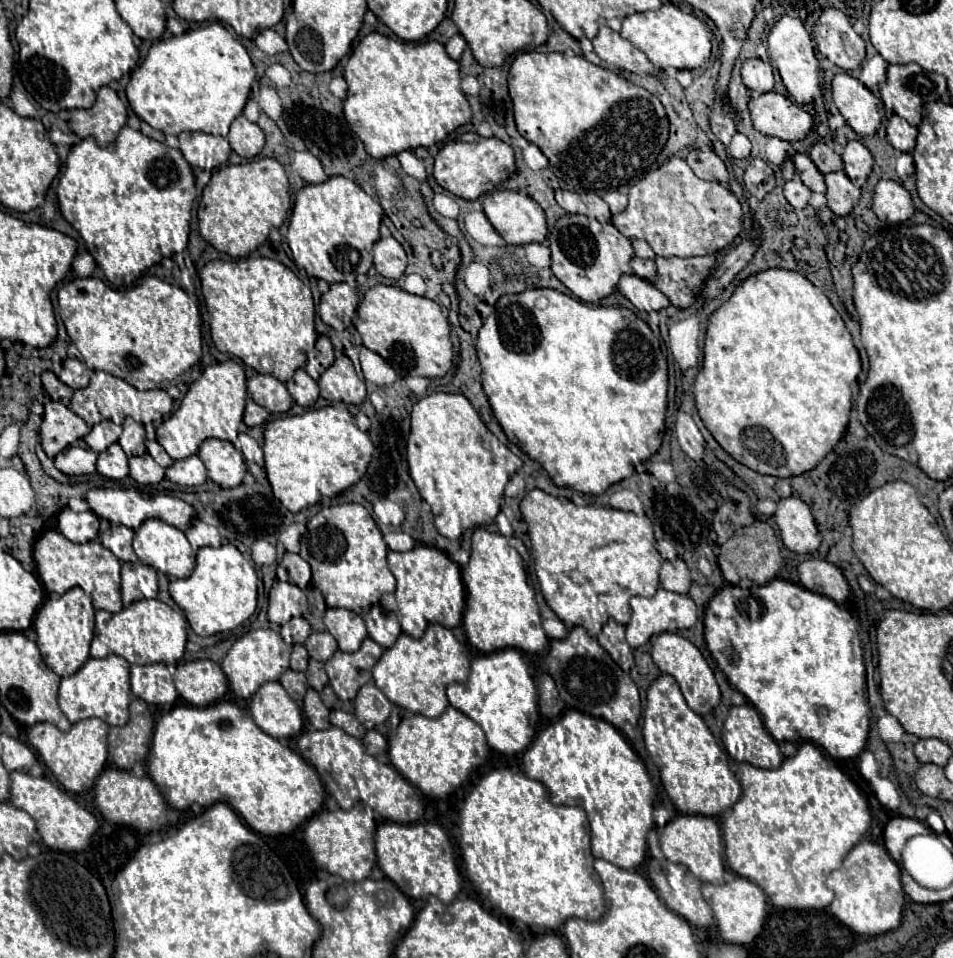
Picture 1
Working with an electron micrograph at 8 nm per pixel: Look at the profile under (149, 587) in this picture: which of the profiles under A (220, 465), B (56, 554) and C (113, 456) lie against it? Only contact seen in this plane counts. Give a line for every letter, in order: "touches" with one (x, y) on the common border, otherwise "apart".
A: apart
B: touches (120, 585)
C: apart

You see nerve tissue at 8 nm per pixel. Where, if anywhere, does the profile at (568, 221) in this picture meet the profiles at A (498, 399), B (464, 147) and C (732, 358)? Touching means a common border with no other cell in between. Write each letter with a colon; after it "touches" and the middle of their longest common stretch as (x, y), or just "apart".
A: touches (582, 300)
B: apart
C: apart

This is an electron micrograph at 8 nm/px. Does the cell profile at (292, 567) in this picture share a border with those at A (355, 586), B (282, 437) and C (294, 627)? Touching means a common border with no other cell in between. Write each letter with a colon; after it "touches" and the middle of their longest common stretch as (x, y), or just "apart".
A: touches (310, 569)
B: apart
C: apart

